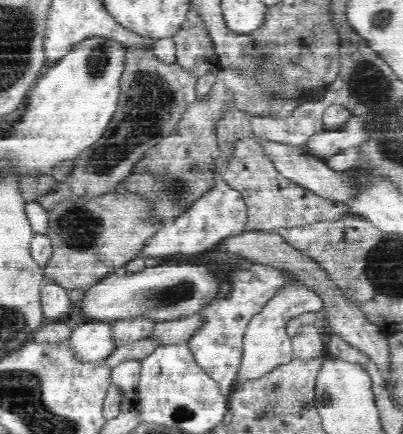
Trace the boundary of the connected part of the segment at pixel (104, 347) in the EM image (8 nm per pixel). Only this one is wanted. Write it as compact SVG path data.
M89 320L79 324L68 339L83 360L107 359L118 347L110 320Z

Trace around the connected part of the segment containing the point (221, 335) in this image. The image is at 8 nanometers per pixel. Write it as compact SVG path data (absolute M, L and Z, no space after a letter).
M265 265L230 270L233 286L231 297L218 299L201 311L202 315L207 316L207 323L189 340L195 361L218 384L220 393L227 396L235 389L233 385L240 366L241 346L248 321L261 312L282 284L292 281L286 272Z

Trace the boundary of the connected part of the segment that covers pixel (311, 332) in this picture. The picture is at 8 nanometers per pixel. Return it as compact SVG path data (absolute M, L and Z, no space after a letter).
M312 322L300 324L296 334L291 336L291 345L293 346L293 358L314 357L317 353L326 349L328 335L325 329L316 326Z

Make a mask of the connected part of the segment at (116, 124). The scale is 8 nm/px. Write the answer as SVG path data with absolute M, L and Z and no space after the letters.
M128 52L119 107L112 116L112 122L106 126L106 132L92 146L74 156L68 174L54 180L54 192L48 190L38 194L36 202L48 210L66 196L98 196L120 189L120 184L135 174L147 152L162 138L174 134L188 104L198 98L196 85L199 79L192 69L178 63L166 65L152 52L139 55Z

